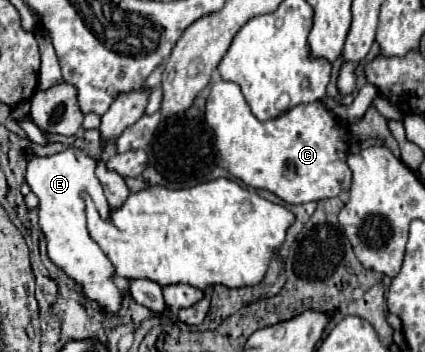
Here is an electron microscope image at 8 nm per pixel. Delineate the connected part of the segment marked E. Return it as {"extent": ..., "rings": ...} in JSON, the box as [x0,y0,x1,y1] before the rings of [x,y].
{"extent":[24,148,126,312],"rings":[[[32,148],[24,150],[24,160],[26,160],[26,174],[24,174],[24,182],[32,188],[32,192],[38,196],[40,204],[40,228],[46,236],[48,242],[48,256],[54,264],[58,264],[68,276],[72,276],[84,290],[84,296],[90,300],[100,302],[106,310],[116,312],[120,308],[120,296],[126,292],[126,284],[116,284],[116,276],[114,276],[114,268],[110,264],[110,260],[106,258],[106,254],[98,248],[98,244],[90,238],[88,228],[86,228],[86,212],[84,212],[84,198],[82,194],[88,194],[94,202],[96,208],[100,212],[100,216],[108,216],[110,206],[106,202],[106,196],[102,192],[102,184],[98,182],[94,168],[96,168],[96,160],[90,158],[82,148],[66,148],[62,152],[56,152],[52,156],[38,156],[34,154]]]}

